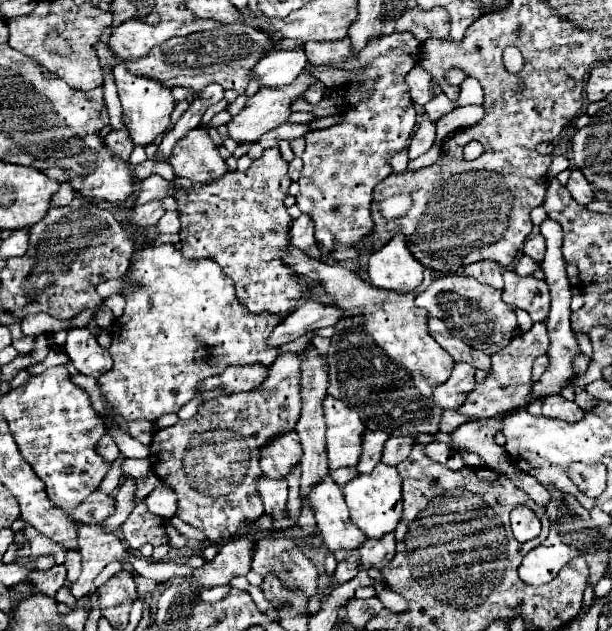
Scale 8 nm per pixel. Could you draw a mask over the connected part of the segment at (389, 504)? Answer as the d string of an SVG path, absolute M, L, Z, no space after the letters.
M379 463L371 475L359 475L343 487L345 503L351 511L351 521L371 539L381 539L387 533L393 533L403 511L401 497L401 477L395 467Z

